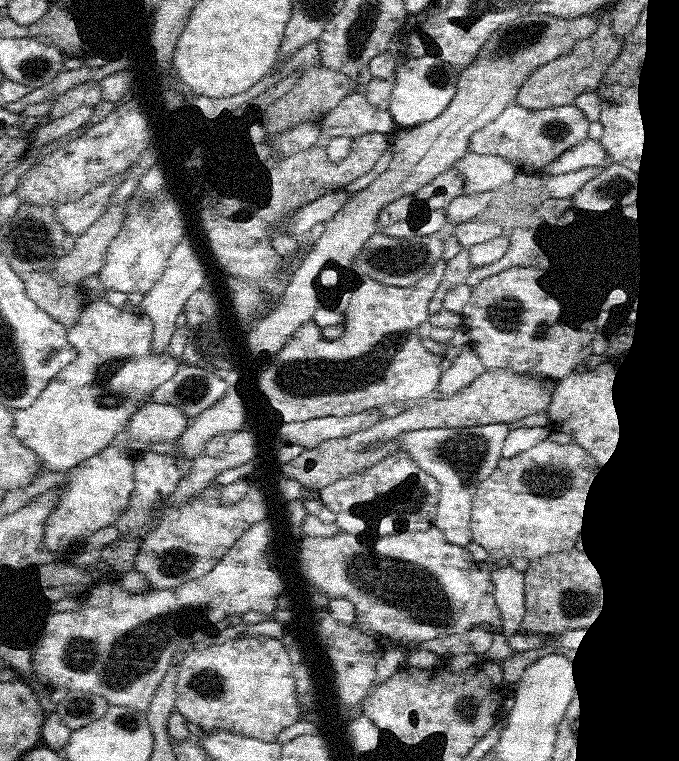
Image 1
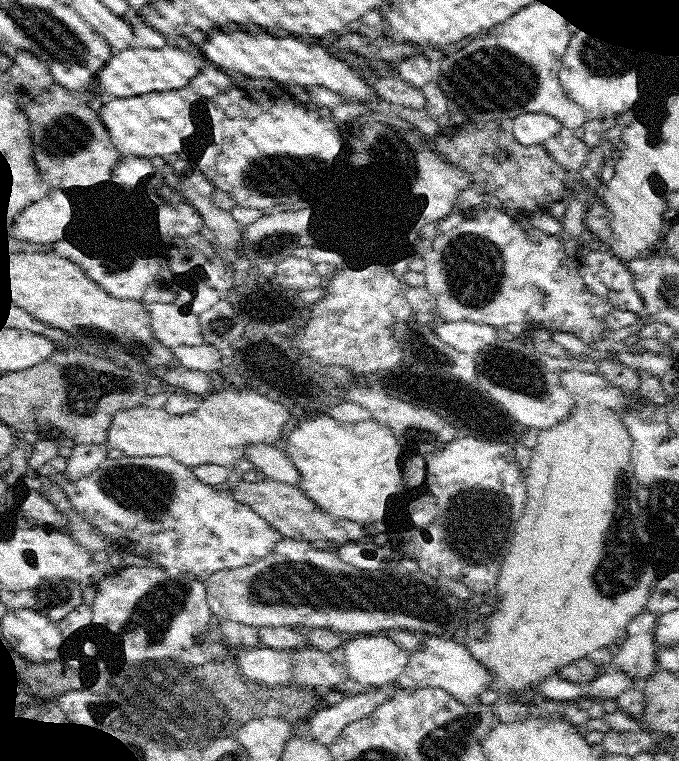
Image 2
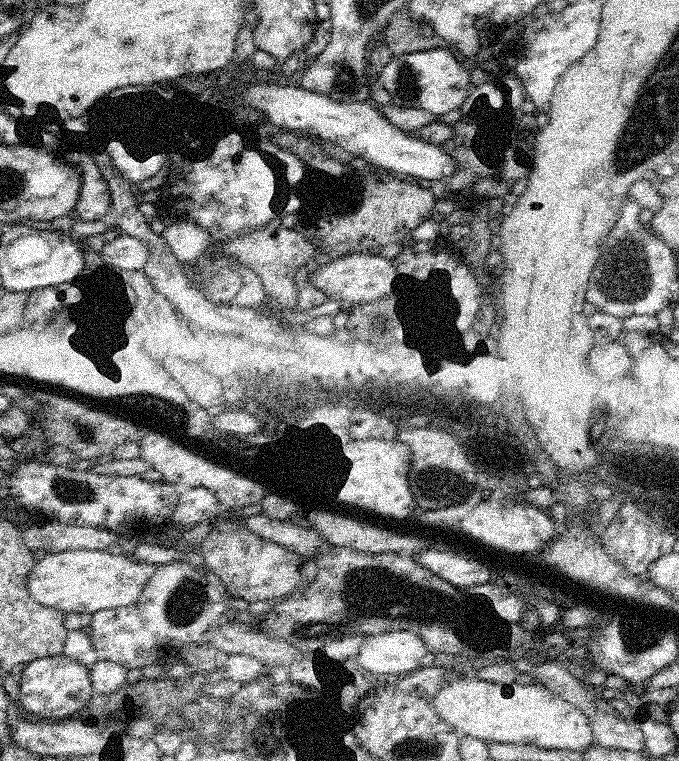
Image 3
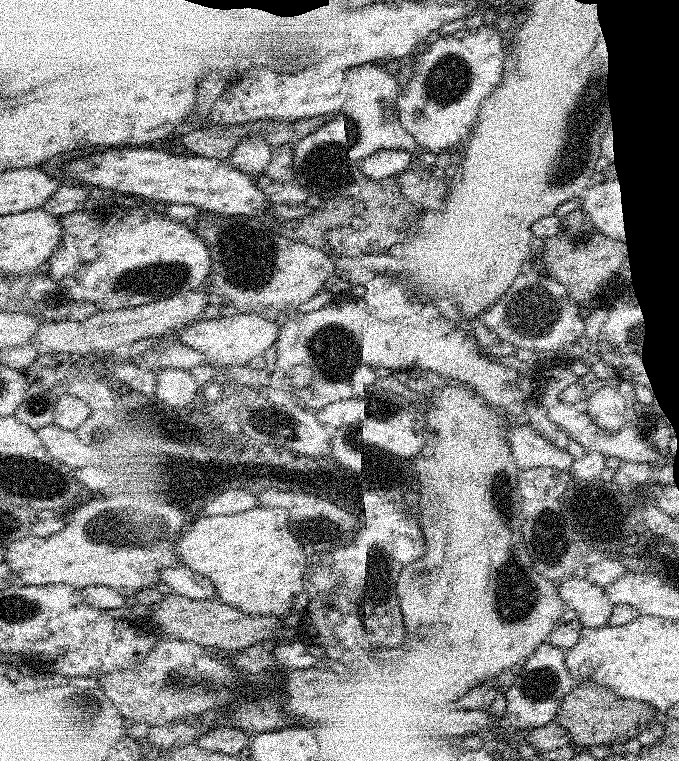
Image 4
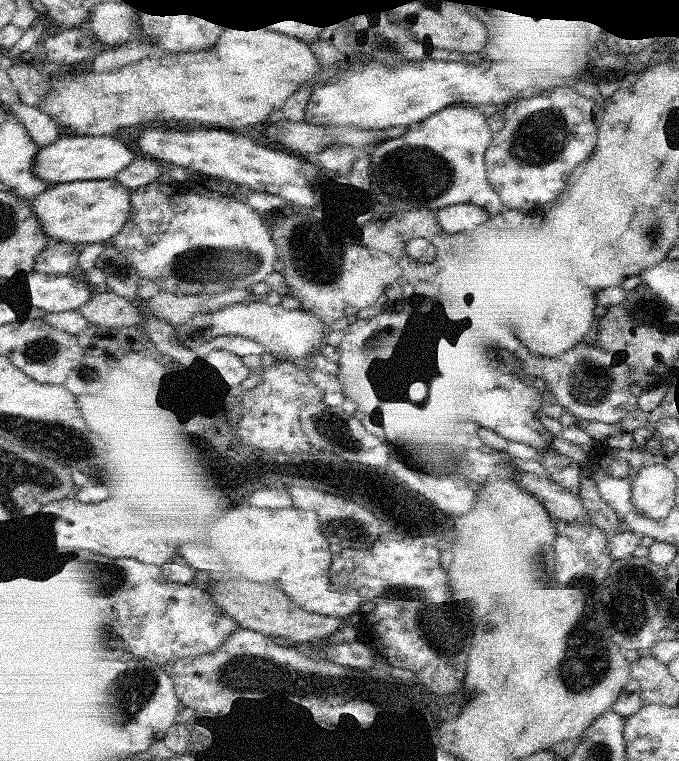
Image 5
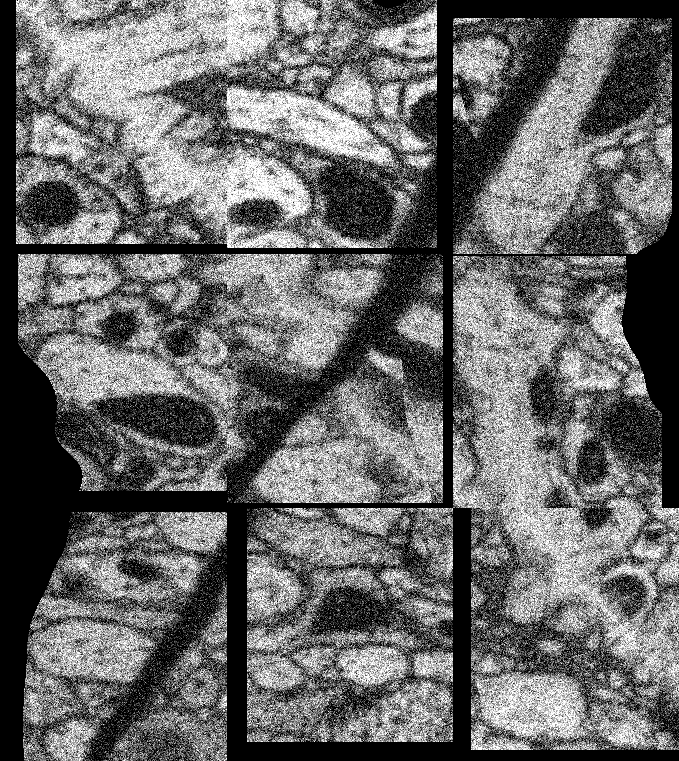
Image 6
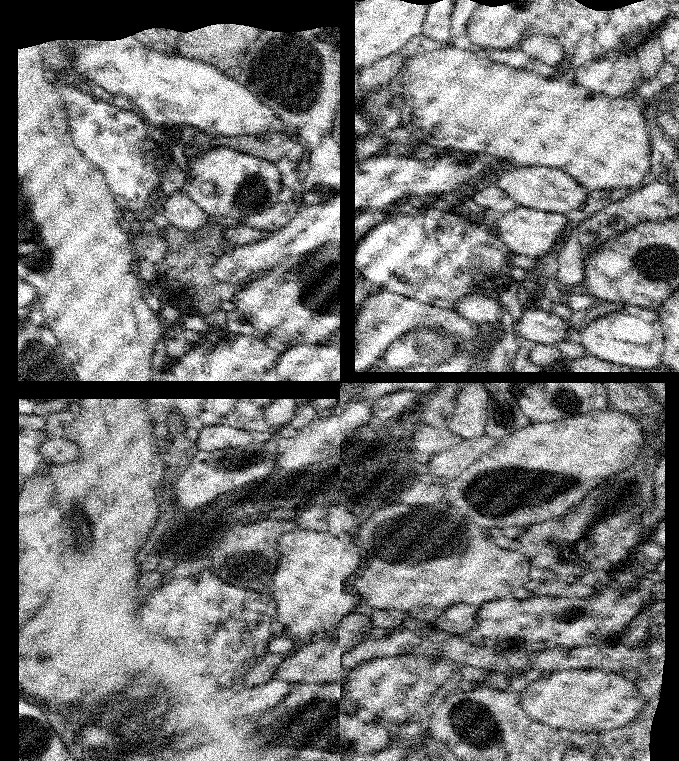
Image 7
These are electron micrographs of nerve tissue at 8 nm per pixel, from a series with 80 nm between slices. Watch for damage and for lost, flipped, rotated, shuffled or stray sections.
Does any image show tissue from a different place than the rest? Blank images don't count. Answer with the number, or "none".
1

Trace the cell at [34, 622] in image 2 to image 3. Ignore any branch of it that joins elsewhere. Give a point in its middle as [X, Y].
[56, 687]

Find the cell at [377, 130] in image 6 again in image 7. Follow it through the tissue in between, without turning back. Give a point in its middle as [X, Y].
[271, 220]

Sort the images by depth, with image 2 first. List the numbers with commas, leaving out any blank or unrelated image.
2, 5, 4, 6, 7, 3

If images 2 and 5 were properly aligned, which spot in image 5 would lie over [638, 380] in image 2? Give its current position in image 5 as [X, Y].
[557, 473]

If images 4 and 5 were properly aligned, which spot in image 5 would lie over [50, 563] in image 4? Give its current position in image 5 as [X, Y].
[85, 531]

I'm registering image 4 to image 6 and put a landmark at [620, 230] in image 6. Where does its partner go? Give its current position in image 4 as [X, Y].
[562, 295]

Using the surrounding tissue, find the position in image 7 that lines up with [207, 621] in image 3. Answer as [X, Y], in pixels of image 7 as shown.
[449, 736]

